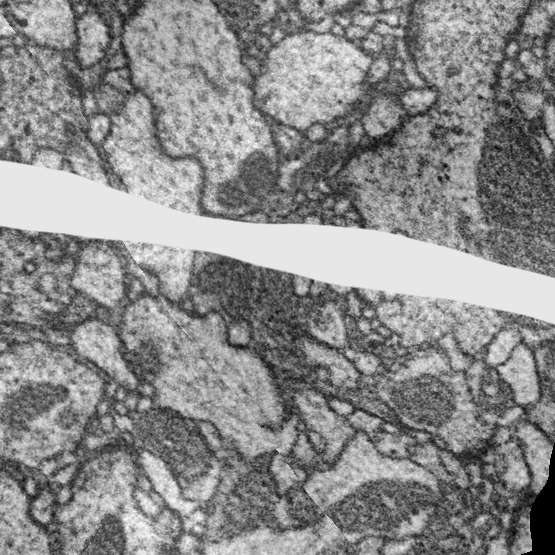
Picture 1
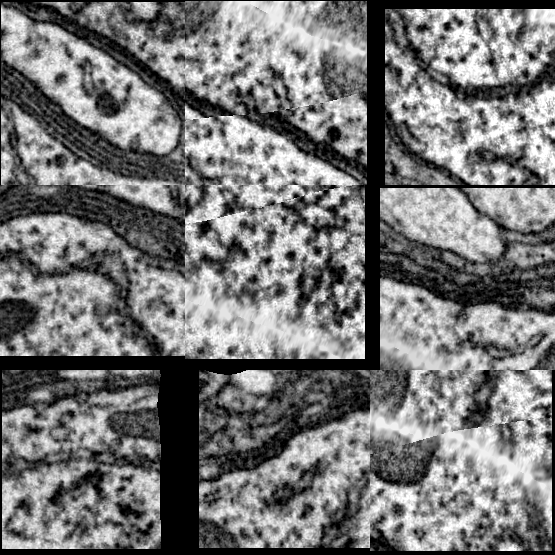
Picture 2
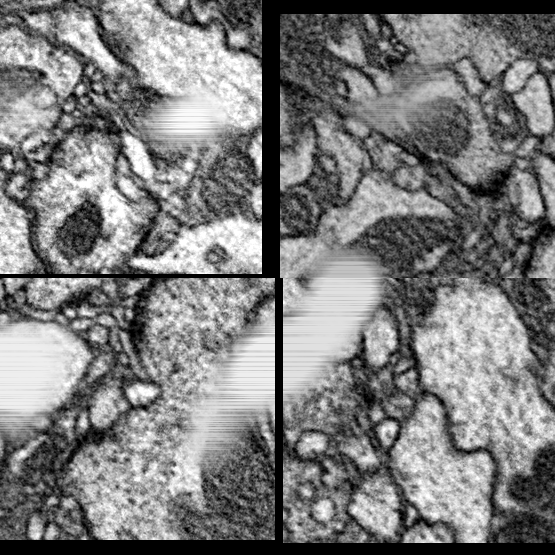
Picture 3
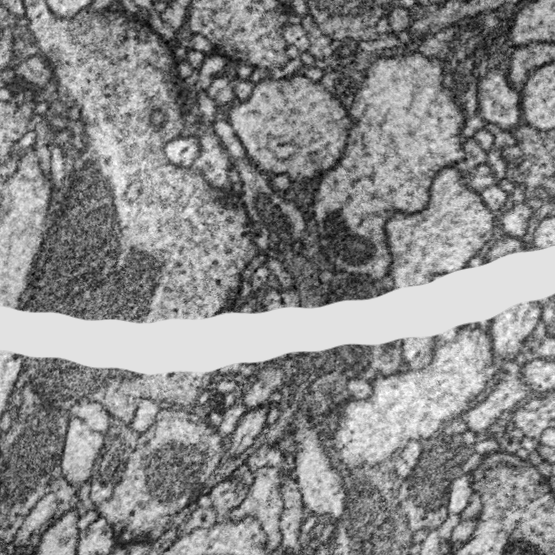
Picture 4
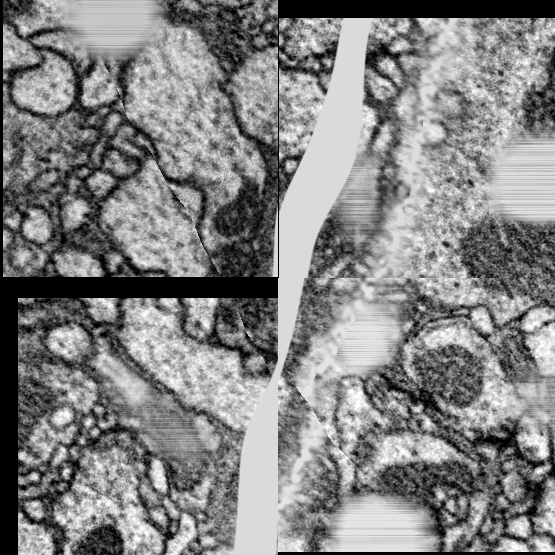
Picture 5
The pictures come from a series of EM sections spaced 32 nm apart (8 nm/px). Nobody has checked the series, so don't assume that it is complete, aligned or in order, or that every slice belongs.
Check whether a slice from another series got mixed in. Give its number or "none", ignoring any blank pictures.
2

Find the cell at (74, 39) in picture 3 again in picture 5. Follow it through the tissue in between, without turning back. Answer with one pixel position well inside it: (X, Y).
(139, 395)

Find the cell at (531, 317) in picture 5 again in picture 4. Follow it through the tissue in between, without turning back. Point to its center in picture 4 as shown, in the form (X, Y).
(93, 416)

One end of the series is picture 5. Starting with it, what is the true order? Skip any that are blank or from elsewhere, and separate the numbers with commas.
5, 4, 3, 1

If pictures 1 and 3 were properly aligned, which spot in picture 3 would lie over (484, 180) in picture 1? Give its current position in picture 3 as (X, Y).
(210, 475)

